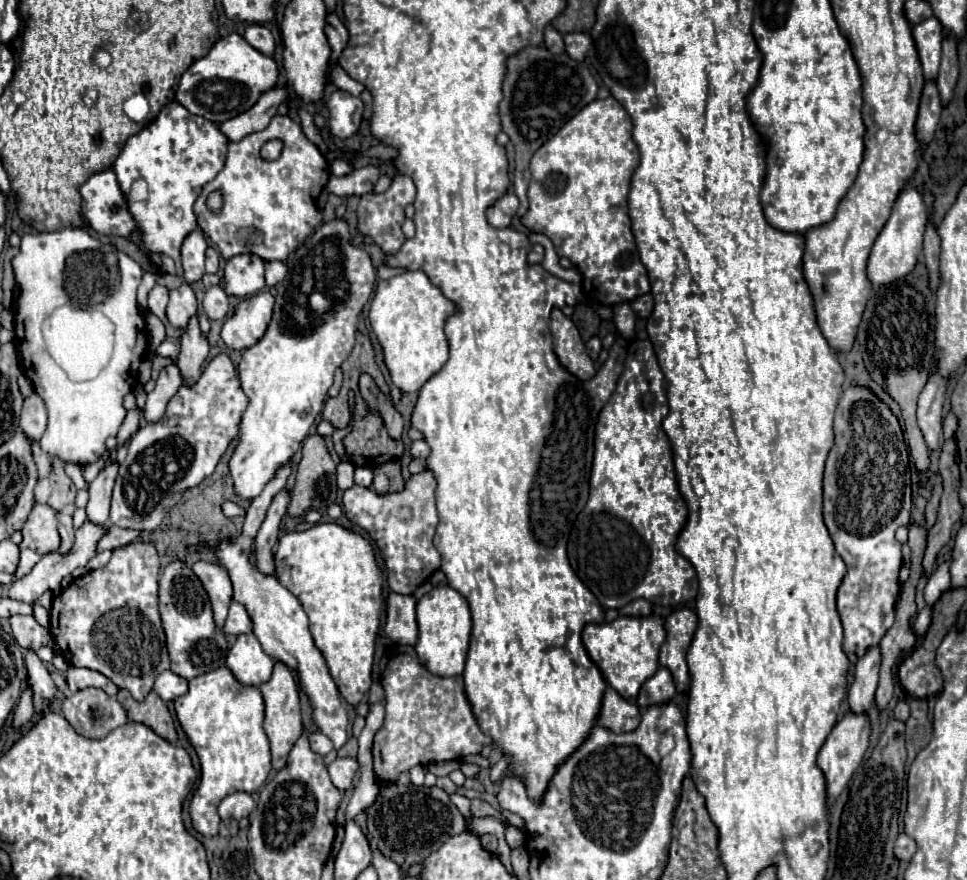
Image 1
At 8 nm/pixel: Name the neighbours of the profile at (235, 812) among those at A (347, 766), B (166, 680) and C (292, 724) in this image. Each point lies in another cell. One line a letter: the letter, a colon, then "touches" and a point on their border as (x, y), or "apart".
A: apart
B: apart
C: apart

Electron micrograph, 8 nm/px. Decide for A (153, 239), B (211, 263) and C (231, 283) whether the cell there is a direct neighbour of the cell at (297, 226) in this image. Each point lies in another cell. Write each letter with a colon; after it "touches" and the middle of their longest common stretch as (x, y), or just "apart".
A: touches (208, 183)
B: touches (218, 251)
C: touches (247, 253)

